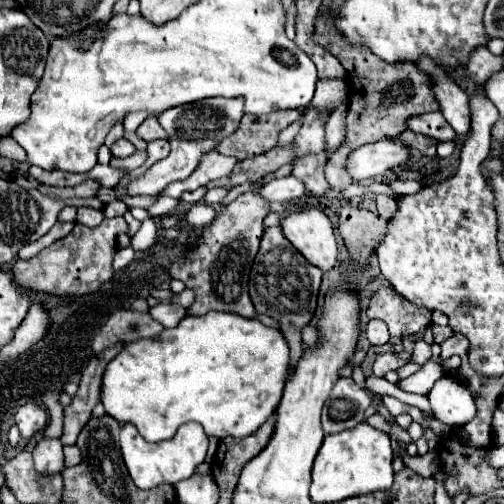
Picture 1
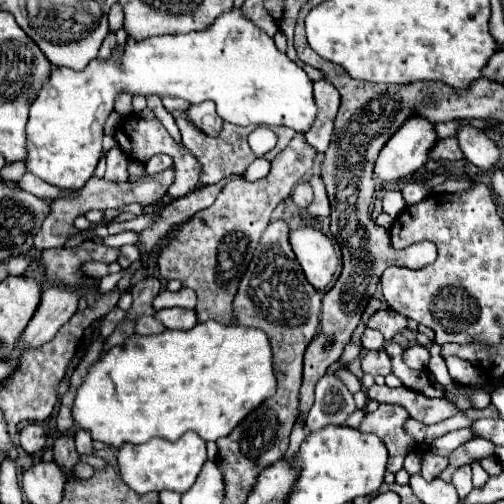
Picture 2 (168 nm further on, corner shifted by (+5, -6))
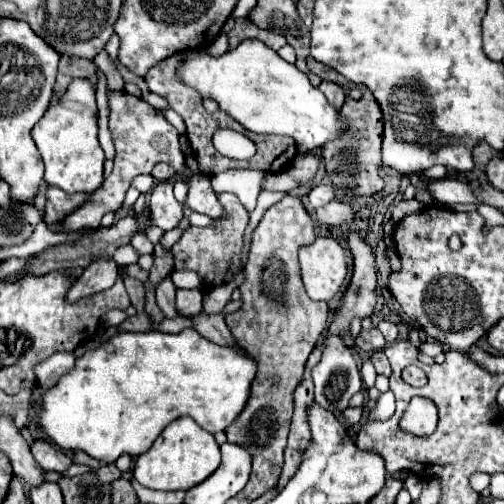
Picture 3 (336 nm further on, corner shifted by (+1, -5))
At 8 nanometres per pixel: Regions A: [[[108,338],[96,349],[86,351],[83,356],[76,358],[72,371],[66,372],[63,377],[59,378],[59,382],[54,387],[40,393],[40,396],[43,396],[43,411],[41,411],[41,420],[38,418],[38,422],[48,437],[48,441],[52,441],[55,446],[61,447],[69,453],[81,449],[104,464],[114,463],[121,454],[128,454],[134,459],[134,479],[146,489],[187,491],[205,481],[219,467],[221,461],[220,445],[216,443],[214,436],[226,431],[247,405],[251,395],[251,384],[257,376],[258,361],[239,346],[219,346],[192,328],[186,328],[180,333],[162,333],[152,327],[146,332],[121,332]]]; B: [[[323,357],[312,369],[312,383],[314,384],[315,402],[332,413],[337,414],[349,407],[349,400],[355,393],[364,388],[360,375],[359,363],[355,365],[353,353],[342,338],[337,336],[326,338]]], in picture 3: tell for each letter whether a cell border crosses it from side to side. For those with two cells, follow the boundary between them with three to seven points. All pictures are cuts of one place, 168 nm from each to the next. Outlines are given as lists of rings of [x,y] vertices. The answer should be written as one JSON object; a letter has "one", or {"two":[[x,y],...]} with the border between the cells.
{"A":{"two":[[213,436],[190,416],[181,416],[175,418],[154,439],[150,447],[134,459]]},"B":"one"}

